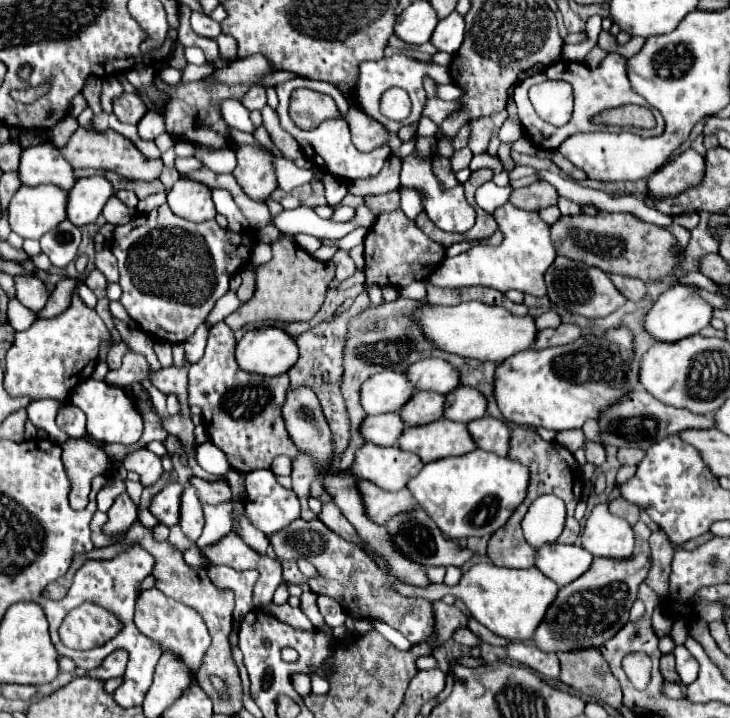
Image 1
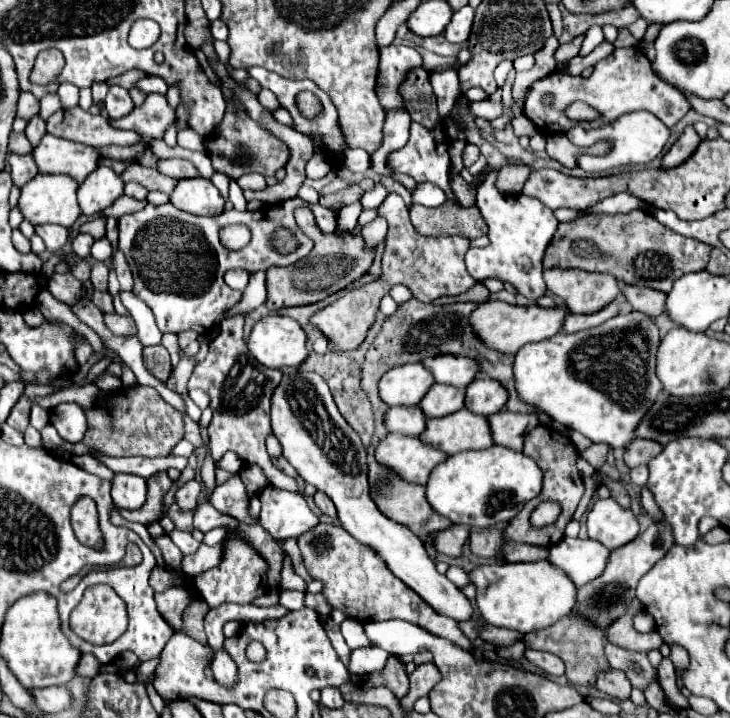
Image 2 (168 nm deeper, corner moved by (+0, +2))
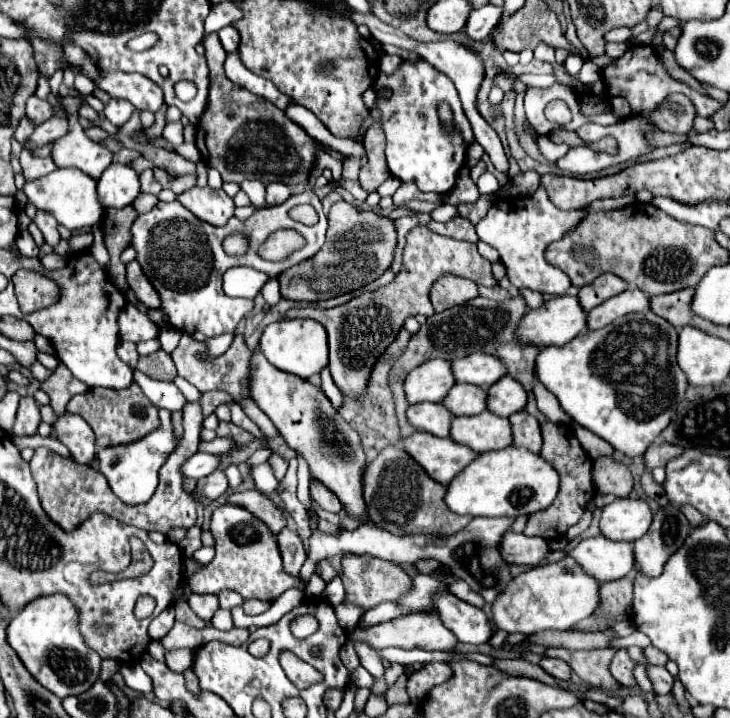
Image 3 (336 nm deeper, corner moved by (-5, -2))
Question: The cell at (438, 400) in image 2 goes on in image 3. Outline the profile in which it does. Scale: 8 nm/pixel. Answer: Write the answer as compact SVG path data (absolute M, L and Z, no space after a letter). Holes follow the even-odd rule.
M455 384L449 394L443 398L443 406L453 416L469 416L469 414L481 414L485 406L485 390L475 388L471 384Z

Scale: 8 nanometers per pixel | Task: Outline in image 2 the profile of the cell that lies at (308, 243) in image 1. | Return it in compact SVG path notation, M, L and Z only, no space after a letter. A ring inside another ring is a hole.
M290 198L278 204L264 206L256 212L238 212L230 210L222 216L202 218L188 212L178 210L170 202L162 206L148 204L144 210L122 216L120 222L120 240L118 250L124 252L132 274L134 274L134 294L144 300L154 316L160 332L182 332L182 330L196 330L200 334L206 334L210 328L214 328L230 310L234 304L242 300L242 292L232 290L224 282L224 272L230 268L248 268L250 272L268 270L272 266L290 266L298 262L300 258L308 256L312 250L312 240L298 228L294 220L294 208L298 206L310 206L316 222L320 224L322 232L334 230L334 212L320 206L320 204L308 204L302 198ZM228 224L246 224L252 230L252 240L246 248L240 252L230 252L220 244L218 230ZM276 228L290 228L300 248L298 252L292 252L288 256L282 256L270 248L270 236ZM150 274L156 274L152 278Z

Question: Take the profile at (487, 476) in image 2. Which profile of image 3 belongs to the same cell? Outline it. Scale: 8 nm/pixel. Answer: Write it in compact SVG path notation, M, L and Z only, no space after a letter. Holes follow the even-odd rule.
M507 446L503 450L493 450L479 454L467 468L459 472L447 486L445 504L451 512L459 516L493 516L493 518L515 518L529 516L537 510L547 508L559 490L559 474L551 464L547 464L539 454L527 448Z

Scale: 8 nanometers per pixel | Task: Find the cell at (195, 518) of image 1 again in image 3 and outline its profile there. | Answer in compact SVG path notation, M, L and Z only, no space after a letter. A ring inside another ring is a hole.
M221 504L215 508L211 516L211 534L215 538L217 554L215 558L195 576L189 578L189 586L195 594L219 594L221 590L233 590L239 592L245 600L259 598L259 600L275 600L285 590L293 586L301 586L299 578L287 576L281 564L279 548L275 544L275 534L269 532L269 528L255 520L255 516L249 516L247 510L239 506Z

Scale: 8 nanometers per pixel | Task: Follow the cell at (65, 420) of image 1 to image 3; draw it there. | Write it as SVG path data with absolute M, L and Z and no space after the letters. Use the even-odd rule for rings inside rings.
M65 412L55 422L55 430L57 430L59 442L63 442L71 450L75 462L87 464L89 460L95 458L95 436L83 416Z

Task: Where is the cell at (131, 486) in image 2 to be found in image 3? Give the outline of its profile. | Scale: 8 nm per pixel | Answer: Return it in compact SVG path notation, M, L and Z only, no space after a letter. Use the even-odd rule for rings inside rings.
M159 410L159 418L161 418L161 428L147 434L143 440L139 440L135 444L125 444L125 446L103 448L103 450L97 452L99 472L107 478L111 490L129 506L143 504L153 496L153 492L157 488L157 482L159 482L157 472L165 464L167 456L175 450L173 428L171 428L171 412L169 410Z

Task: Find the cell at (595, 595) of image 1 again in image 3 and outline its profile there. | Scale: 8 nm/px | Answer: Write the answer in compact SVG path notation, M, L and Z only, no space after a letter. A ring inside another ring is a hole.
M673 504L659 508L649 532L633 544L635 570L647 578L657 578L663 572L667 558L683 546L687 532L689 522L679 508Z

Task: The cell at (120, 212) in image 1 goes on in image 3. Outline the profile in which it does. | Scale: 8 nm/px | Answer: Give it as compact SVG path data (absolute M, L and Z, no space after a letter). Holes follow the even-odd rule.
M141 192L141 194L135 198L135 202L133 202L131 206L137 210L137 214L145 214L145 212L153 210L157 202L159 202L157 196L153 196L153 194L143 194L143 192Z

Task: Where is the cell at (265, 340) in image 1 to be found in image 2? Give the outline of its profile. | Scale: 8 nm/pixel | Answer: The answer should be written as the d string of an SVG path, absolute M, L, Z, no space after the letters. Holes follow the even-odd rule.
M266 316L248 338L252 356L268 368L300 368L308 356L306 332L288 316Z

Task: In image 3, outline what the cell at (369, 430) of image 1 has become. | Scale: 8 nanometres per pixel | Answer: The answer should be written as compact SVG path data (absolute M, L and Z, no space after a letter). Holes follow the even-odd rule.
M423 402L407 408L407 420L415 430L423 430L441 438L449 436L451 418L453 416L447 412L447 408L433 402Z

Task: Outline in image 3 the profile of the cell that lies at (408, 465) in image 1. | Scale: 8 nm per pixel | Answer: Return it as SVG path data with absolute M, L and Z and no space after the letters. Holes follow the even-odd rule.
M415 432L403 440L403 450L439 484L447 486L477 454L451 438Z

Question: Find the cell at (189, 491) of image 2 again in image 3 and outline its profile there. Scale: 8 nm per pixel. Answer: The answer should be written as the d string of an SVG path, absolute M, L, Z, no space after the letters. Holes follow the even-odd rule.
M215 470L211 476L205 476L197 480L197 492L209 500L219 498L227 490L227 478L221 470Z

